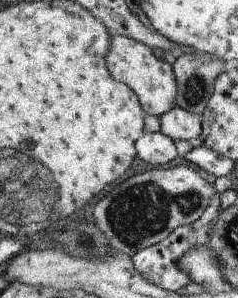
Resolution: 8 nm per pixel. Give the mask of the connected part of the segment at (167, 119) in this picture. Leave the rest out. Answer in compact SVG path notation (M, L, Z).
M178 107L172 108L158 117L160 132L173 141L184 140L196 143L202 134L201 114L194 114Z

